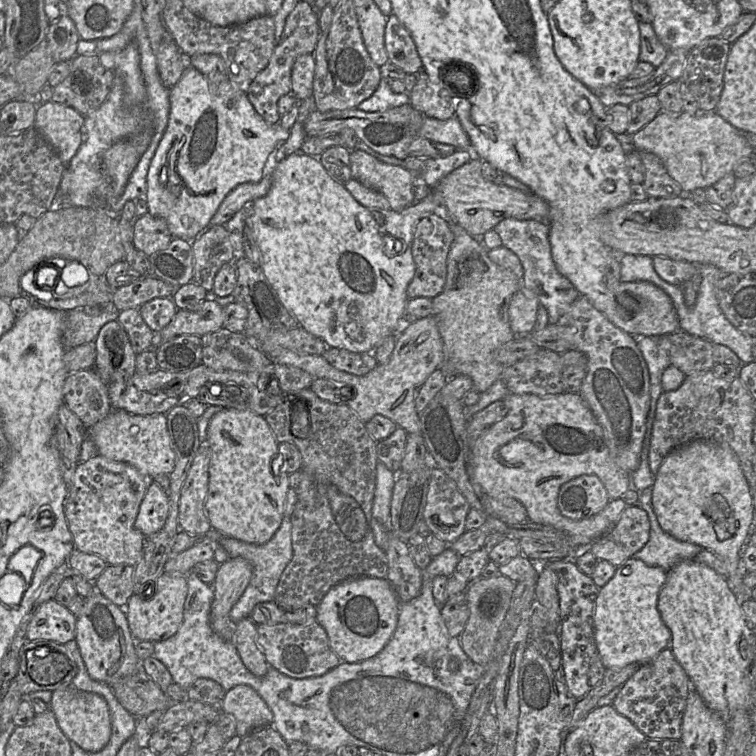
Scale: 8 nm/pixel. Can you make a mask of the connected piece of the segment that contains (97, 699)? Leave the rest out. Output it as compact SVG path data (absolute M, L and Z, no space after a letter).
M69 685L52 692L49 708L53 711L62 732L88 752L102 750L111 737L111 715L104 697Z

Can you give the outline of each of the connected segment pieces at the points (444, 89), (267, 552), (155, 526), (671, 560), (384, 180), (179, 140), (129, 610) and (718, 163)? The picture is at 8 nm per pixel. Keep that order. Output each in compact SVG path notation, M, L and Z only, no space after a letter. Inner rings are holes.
M424 71L417 74L417 83L410 91L410 105L421 112L424 117L437 120L447 120L455 115L452 82L446 77L441 77L440 85L433 84Z
M284 517L279 529L265 544L256 545L245 543L230 537L221 537L218 544L225 549L229 558L242 557L246 559L253 568L253 575L249 585L230 611L230 619L235 625L242 619L250 617L257 604L274 600L281 575L293 557L292 524L290 517Z
M153 482L148 483L135 520L135 528L144 536L158 532L169 514L168 494Z
M652 487L639 491L638 506L642 508L650 520L650 538L647 544L632 558L643 561L653 567L660 567L669 572L673 567L685 560L694 560L702 547L676 540L660 526L652 504Z
M360 150L350 152L352 179L383 194L392 210L400 212L414 200L416 176L401 166L379 161Z
M188 67L177 84L170 89L170 113L168 124L149 165L146 177L145 201L150 215L165 220L172 239L180 238L191 242L197 238L208 228L210 220L218 210L220 204L233 189L243 183L258 183L261 181L263 178L263 168L268 156L289 138L290 130L284 129L279 122L274 125L268 124L255 111L248 100L246 92L241 91L235 84L227 81L226 83L216 84L216 86L216 92L211 91L209 88L209 81L198 71Z
M163 572L151 585L150 589L143 589L140 593L133 594L124 608L130 632L135 640L158 642L173 636L183 622L184 603L188 594L187 575L180 573Z
M661 111L632 138L635 150L655 154L685 194L714 184L731 174L743 159L753 155L745 133L734 128L715 111L697 115L684 111Z

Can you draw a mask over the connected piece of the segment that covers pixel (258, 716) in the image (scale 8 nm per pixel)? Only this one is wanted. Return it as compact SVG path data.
M237 685L226 692L219 708L222 713L228 713L235 717L236 735L241 738L248 735L254 729L272 726L274 720L273 713L266 702L253 688L247 685Z

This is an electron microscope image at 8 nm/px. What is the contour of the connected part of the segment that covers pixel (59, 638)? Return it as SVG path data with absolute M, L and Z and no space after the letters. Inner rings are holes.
M55 599L47 600L32 610L26 631L27 640L52 640L60 644L75 639L75 617Z

